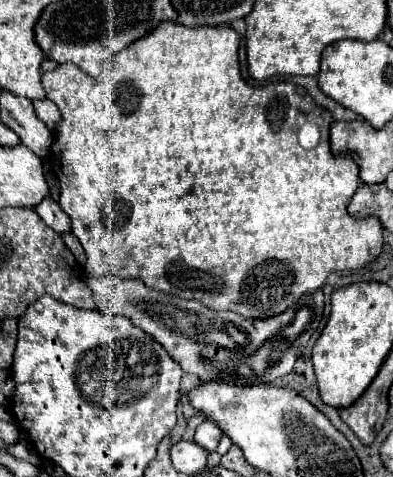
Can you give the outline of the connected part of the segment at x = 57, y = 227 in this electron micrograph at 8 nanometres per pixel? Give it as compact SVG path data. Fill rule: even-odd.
M48 196L42 200L42 204L36 208L38 216L42 216L42 220L56 232L56 234L66 234L70 232L70 218L64 214L64 210L60 210L60 206Z

